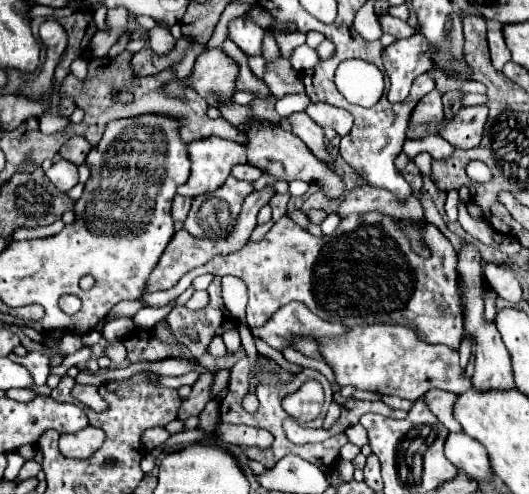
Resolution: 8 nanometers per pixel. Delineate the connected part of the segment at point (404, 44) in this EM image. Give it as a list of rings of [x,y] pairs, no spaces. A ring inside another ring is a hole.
[[[415,34],[407,40],[399,40],[387,46],[383,52],[383,66],[391,80],[387,96],[395,104],[407,98],[413,80],[419,74],[429,72],[435,62],[431,58],[431,46],[425,36]]]

